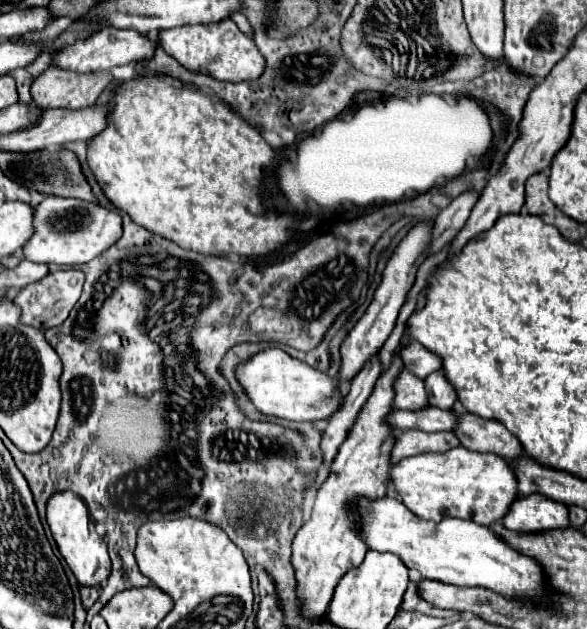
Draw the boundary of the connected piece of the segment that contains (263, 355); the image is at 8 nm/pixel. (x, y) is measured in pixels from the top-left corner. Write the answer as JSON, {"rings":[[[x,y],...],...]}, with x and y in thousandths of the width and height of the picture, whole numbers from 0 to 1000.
{"rings":[[[451,555],[404,583],[404,599],[417,615],[424,634],[434,647],[465,663],[496,666],[496,669],[543,669],[560,666],[567,653],[578,653],[584,625],[578,622],[571,603],[557,593],[492,568],[479,555]]]}

